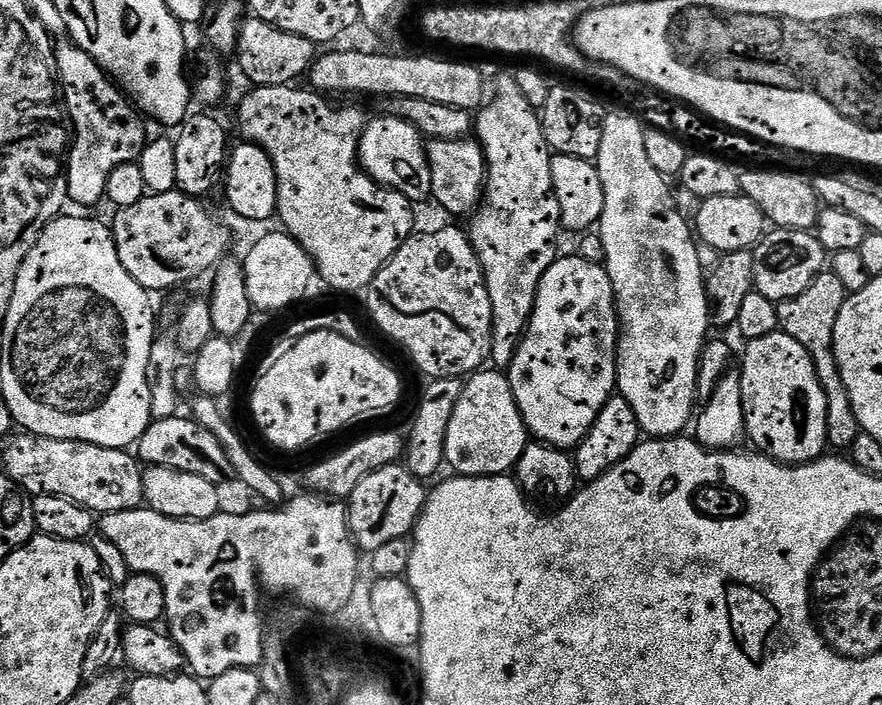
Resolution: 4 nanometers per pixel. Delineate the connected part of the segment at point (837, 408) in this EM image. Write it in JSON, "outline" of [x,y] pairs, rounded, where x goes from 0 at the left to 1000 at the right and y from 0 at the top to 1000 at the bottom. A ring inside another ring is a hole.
{"outline":[[[935,383],[926,389],[923,400],[905,423],[885,426],[882,431],[884,470],[891,472],[905,491],[918,502],[923,513],[923,525],[930,538],[932,553],[937,559],[939,577],[939,635],[943,638],[965,637],[968,621],[977,611],[973,593],[964,576],[964,565],[959,559],[959,548],[955,542],[955,530],[950,525],[950,513],[943,492],[946,491],[946,461],[950,458],[950,445],[955,445],[957,427],[964,416],[957,410],[950,389]],[[957,635],[957,637],[952,637]]]}

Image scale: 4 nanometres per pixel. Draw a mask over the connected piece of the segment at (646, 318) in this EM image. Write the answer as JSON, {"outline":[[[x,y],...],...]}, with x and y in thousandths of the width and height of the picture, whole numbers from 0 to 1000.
{"outline":[[[694,159],[684,166],[683,207],[673,228],[685,271],[678,332],[683,338],[684,376],[689,382],[698,418],[698,447],[703,457],[703,481],[698,485],[698,549],[702,560],[714,570],[727,614],[735,621],[756,621],[772,617],[776,606],[779,601],[781,606],[787,596],[794,504],[805,481],[803,410],[800,384],[791,369],[786,319],[776,313],[757,268],[759,257],[741,241],[732,220],[731,177],[726,176],[727,166],[721,165]]]}

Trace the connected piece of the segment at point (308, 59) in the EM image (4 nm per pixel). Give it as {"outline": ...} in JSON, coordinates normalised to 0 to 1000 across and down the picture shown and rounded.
{"outline":[[[281,26],[272,37],[265,87],[272,95],[273,105],[282,113],[282,121],[293,125],[320,125],[339,115],[336,112],[348,104],[359,78],[359,64],[347,54],[329,48],[324,43],[315,43],[306,37],[306,31]]]}

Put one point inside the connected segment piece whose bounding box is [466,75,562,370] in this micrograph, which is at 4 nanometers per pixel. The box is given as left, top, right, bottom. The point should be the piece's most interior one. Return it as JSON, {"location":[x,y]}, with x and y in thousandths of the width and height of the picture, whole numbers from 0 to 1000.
{"location":[583,328]}

